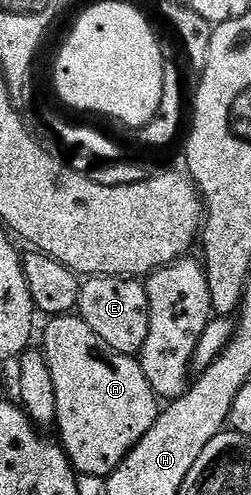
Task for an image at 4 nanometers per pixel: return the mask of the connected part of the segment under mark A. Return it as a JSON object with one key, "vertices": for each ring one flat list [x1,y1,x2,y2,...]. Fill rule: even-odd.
{"vertices":[[78,314,54,316,44,328,42,351,58,397,58,443,81,477,107,478,154,426,162,411,136,356,110,351]]}

